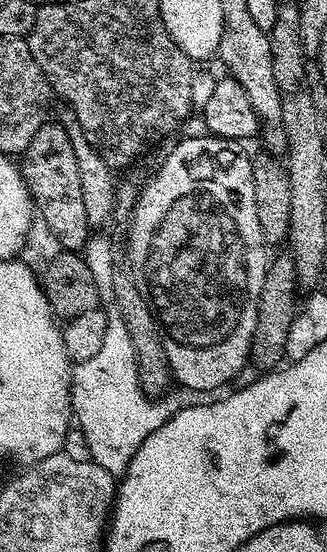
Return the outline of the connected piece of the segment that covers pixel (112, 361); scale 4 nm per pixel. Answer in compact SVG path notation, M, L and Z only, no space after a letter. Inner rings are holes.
M114 306L108 307L106 314L107 325L105 338L101 341L101 350L97 350L93 358L78 361L71 373L71 414L77 429L85 436L91 461L113 474L122 474L127 471L133 454L137 454L145 438L149 438L153 430L160 428L177 411L177 404L174 399L171 401L152 398L143 391L139 381L133 342L129 342L127 324L119 317L119 311Z

